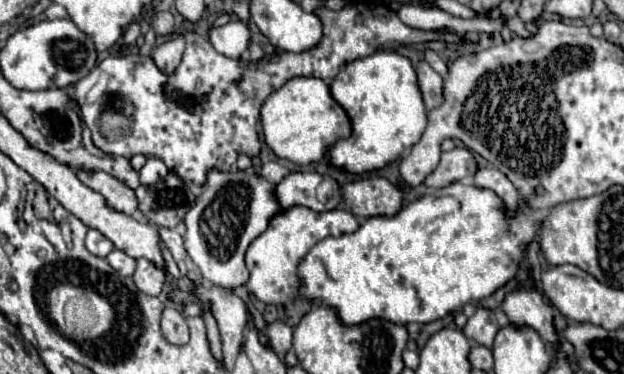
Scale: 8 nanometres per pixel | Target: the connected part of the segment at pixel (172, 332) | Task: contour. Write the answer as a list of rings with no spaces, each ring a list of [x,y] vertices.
[[[166,307],[162,311],[162,321],[160,321],[160,327],[162,327],[162,335],[174,343],[174,345],[186,345],[188,343],[188,323],[186,323],[186,317],[178,311],[178,309],[172,309],[172,307]]]

